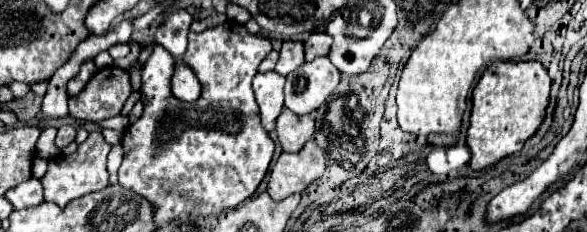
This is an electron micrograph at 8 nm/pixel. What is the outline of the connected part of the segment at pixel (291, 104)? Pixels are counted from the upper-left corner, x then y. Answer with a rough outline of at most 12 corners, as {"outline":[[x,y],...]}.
{"outline":[[330,58],[304,62],[286,76],[284,106],[318,110],[340,82]]}

